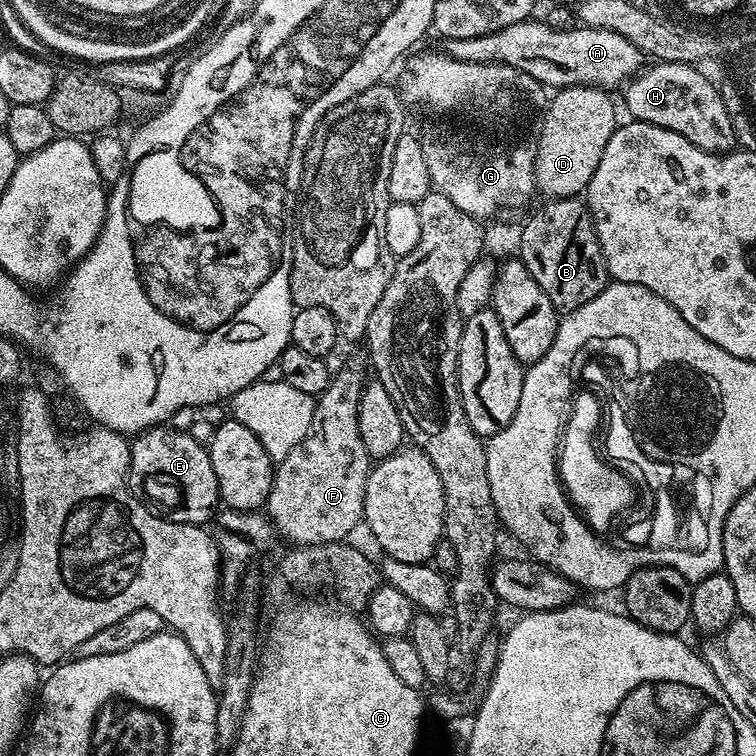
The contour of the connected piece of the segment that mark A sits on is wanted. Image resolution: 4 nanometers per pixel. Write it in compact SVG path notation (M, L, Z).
M540 18L514 22L514 26L506 26L502 30L494 30L494 34L482 34L478 38L444 40L442 48L449 56L462 62L509 64L510 67L524 73L529 80L535 80L537 85L549 84L552 90L571 88L572 85L590 85L594 88L612 90L612 87L619 87L630 80L642 66L642 53L626 38L610 29L574 26L570 30L550 30L550 26Z

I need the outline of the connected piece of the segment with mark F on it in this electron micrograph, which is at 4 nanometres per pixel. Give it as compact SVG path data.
M344 368L341 372L337 371L333 375L332 381L328 383L328 389L323 392L321 396L315 397L315 408L313 410L313 418L310 419L310 428L306 431L306 436L286 457L282 458L275 465L272 474L272 489L268 495L268 502L266 505L266 515L272 521L272 527L277 533L280 532L286 539L292 540L293 545L303 546L306 544L334 544L348 538L348 535L355 530L356 527L361 527L364 518L364 499L366 498L366 482L368 481L368 474L373 467L374 461L369 456L366 446L362 446L362 434L358 430L358 402L360 401L360 389L362 387L362 379L352 368Z

